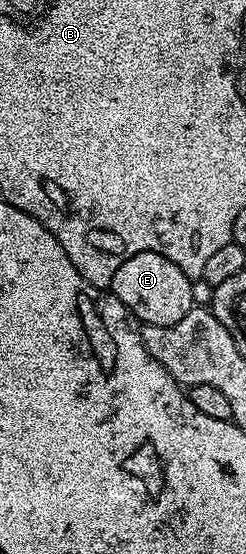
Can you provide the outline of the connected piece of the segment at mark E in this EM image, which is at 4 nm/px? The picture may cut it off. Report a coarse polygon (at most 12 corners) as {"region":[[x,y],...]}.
{"region":[[154,251],[118,266],[110,291],[139,323],[194,307],[191,277]]}

